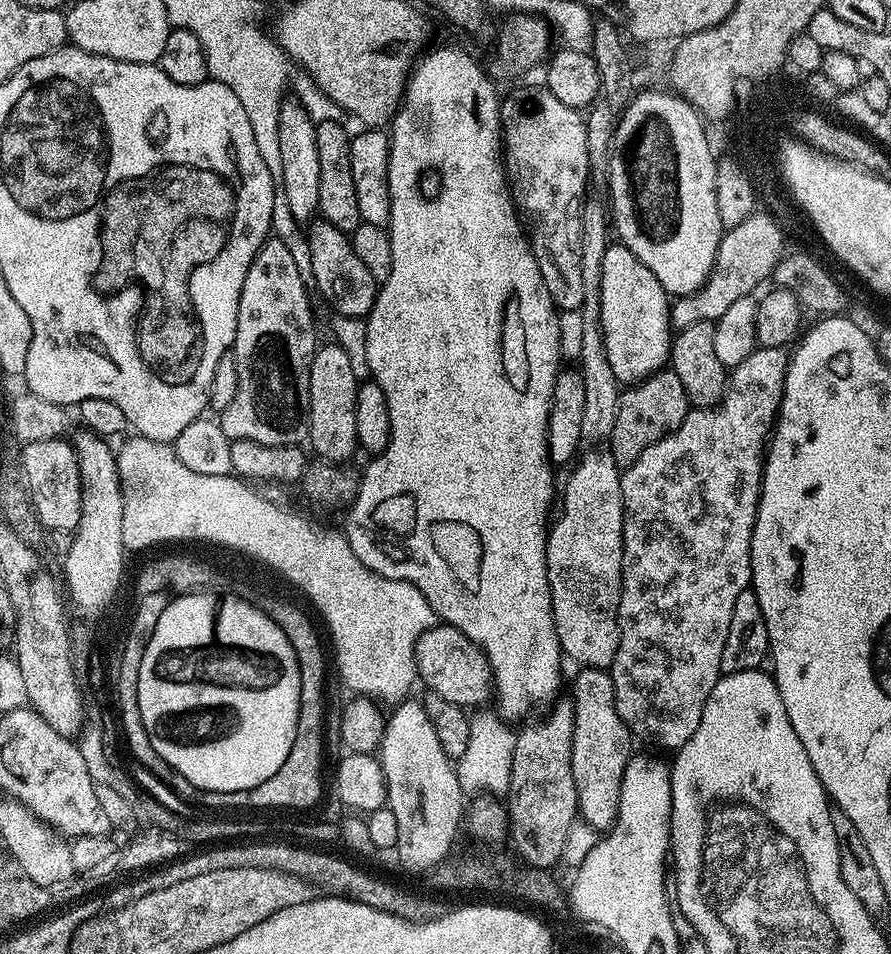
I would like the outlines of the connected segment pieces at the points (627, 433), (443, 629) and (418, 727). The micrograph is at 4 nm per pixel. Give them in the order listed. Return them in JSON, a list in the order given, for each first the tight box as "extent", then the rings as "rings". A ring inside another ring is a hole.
[{"extent":[606,370,689,470],"rings":[[[661,370],[653,376],[647,376],[645,380],[625,387],[616,407],[612,432],[606,441],[606,447],[612,451],[611,463],[623,470],[638,462],[638,457],[649,446],[654,446],[654,442],[662,442],[666,434],[674,434],[674,430],[682,426],[689,410],[688,395],[682,386],[682,378],[678,378],[678,374],[671,370]]]},{"extent":[416,622,494,710],"rings":[[[443,622],[437,623],[435,628],[426,630],[422,638],[418,638],[416,643],[416,671],[419,679],[424,680],[424,688],[429,692],[442,694],[446,702],[454,702],[460,708],[465,710],[476,710],[493,699],[494,685],[492,683],[492,667],[486,658],[486,654],[470,637],[462,634],[462,630],[452,627],[451,624]]]},{"extent":[378,698,466,872],"rings":[[[413,698],[405,699],[403,702],[395,705],[391,709],[390,715],[387,717],[384,726],[384,737],[380,740],[380,747],[378,749],[378,759],[380,765],[384,770],[384,777],[388,783],[388,807],[394,814],[394,818],[398,821],[398,842],[394,849],[395,855],[400,855],[400,860],[412,872],[424,872],[427,868],[435,869],[437,866],[443,865],[444,860],[448,856],[448,851],[452,848],[452,843],[456,840],[456,831],[461,831],[462,821],[466,816],[466,793],[460,788],[460,783],[456,777],[456,770],[453,761],[449,760],[448,755],[442,750],[442,742],[438,742],[438,734],[434,734],[434,726],[430,726],[430,718],[426,718],[426,710],[423,703],[419,699],[412,700]]]}]

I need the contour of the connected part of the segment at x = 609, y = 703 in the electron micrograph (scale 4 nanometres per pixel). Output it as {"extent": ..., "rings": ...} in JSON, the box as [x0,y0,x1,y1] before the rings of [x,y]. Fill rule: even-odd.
{"extent":[570,668,634,830],"rings":[[[599,668],[579,669],[580,673],[572,680],[570,699],[574,710],[574,742],[572,743],[572,769],[574,770],[574,786],[578,794],[578,816],[595,830],[607,830],[616,822],[616,811],[620,805],[622,778],[626,774],[626,766],[634,755],[632,743],[634,737],[616,709],[616,695],[611,671]]]}

